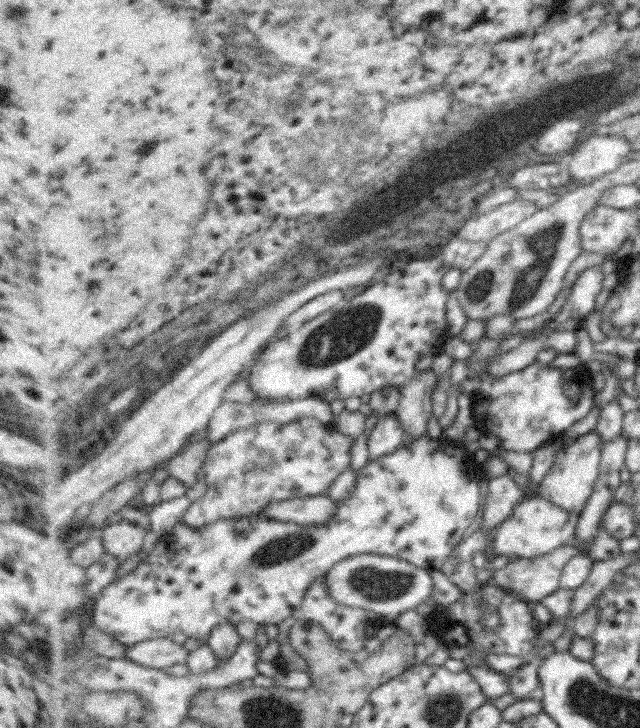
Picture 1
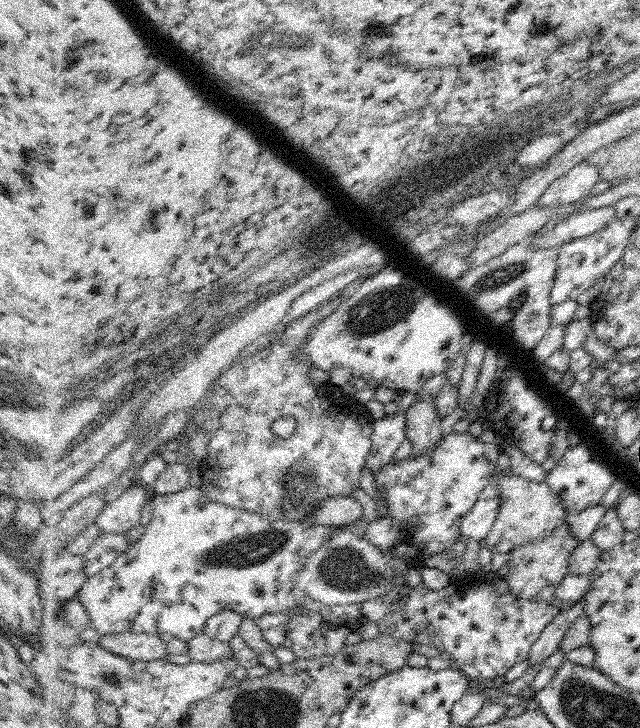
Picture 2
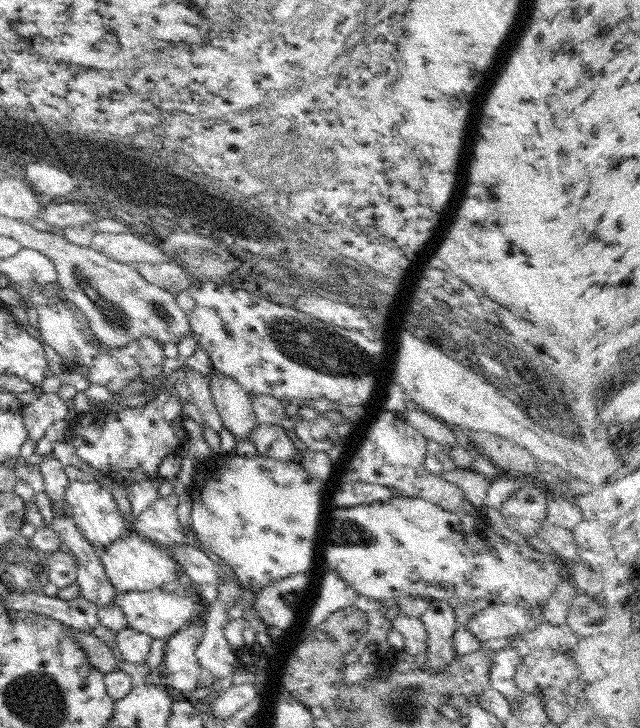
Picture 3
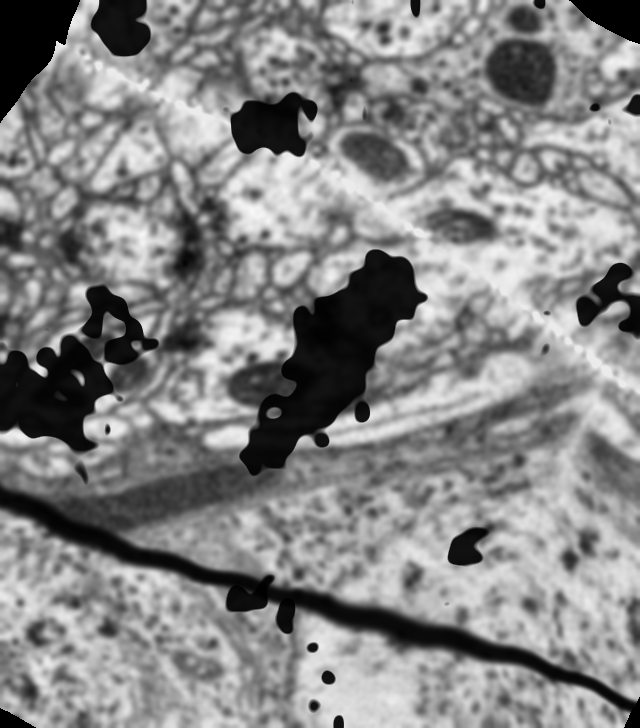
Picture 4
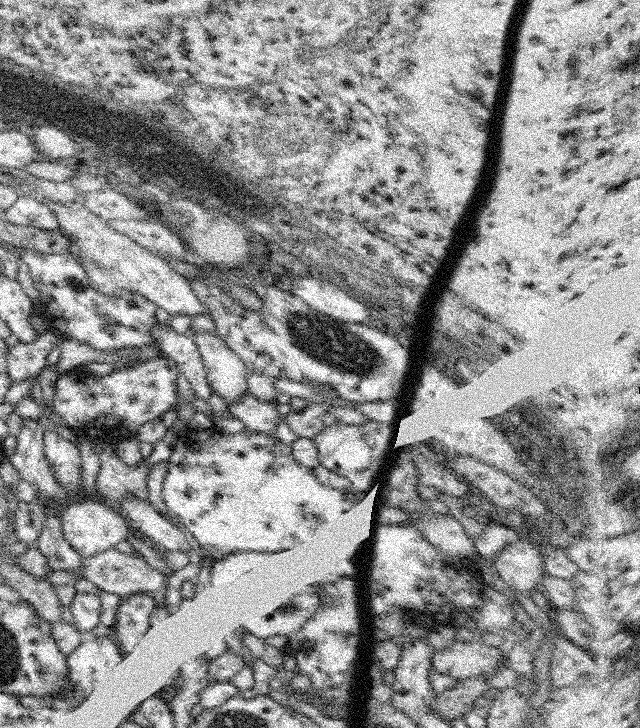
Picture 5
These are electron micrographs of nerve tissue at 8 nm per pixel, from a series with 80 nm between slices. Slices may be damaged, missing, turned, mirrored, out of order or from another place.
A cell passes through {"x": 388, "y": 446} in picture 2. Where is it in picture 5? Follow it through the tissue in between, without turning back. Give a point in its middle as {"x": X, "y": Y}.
{"x": 260, "y": 416}

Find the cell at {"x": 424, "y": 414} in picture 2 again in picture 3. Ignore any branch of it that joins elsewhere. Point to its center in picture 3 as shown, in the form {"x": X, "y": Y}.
{"x": 233, "y": 404}

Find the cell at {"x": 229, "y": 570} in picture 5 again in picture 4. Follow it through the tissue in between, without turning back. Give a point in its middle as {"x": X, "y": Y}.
{"x": 381, "y": 162}

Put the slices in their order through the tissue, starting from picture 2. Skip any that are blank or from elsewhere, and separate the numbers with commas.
2, 4, 1, 3, 5

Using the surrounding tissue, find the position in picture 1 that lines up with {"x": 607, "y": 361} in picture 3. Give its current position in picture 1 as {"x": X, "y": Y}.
{"x": 23, "y": 408}

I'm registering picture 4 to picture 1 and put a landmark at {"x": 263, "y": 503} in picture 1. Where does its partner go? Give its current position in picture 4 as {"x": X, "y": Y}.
{"x": 424, "y": 259}

